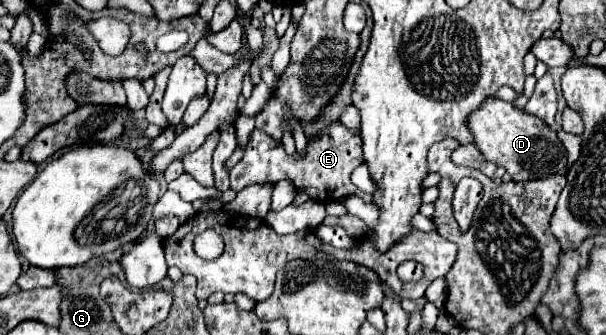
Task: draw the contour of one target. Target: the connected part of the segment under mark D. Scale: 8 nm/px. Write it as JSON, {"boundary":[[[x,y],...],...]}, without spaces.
{"boundary":[[[497,98],[485,100],[485,104],[469,116],[469,128],[475,136],[475,146],[483,152],[483,156],[493,160],[497,166],[503,166],[515,182],[567,172],[567,150],[557,134],[541,118],[517,110],[509,102]]]}

